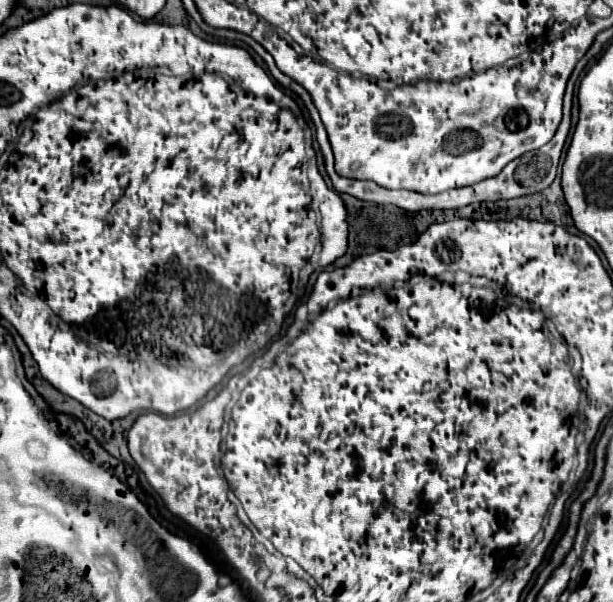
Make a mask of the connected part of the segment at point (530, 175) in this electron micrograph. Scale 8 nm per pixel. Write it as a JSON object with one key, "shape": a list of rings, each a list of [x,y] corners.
{"shape":[[[259,45],[257,47],[257,53],[265,59],[265,63],[267,63],[267,67],[269,67],[269,73],[273,75],[273,79],[277,81],[277,83],[281,83],[285,89],[291,89],[291,91],[295,91],[303,101],[305,101],[305,107],[309,109],[309,113],[311,113],[311,121],[315,123],[315,129],[317,129],[317,141],[319,141],[319,147],[321,147],[321,153],[323,153],[323,159],[325,159],[325,167],[327,167],[327,173],[329,173],[329,177],[331,177],[331,183],[333,183],[333,187],[335,187],[335,191],[337,193],[347,193],[347,195],[353,195],[353,197],[357,197],[357,199],[361,199],[361,201],[371,201],[371,203],[379,203],[379,205],[385,205],[385,203],[391,203],[391,205],[397,205],[397,207],[401,207],[401,209],[405,209],[405,211],[421,211],[421,209],[459,209],[459,207],[465,207],[465,205],[471,205],[471,203],[477,203],[477,201],[499,201],[499,199],[515,199],[515,197],[521,197],[521,195],[529,195],[529,193],[539,193],[539,191],[543,191],[543,189],[547,189],[551,183],[553,183],[553,179],[555,179],[555,173],[557,173],[557,167],[559,167],[559,157],[561,157],[561,149],[563,149],[563,143],[565,143],[565,137],[567,137],[567,133],[569,133],[569,117],[571,117],[571,103],[569,103],[569,99],[565,99],[565,115],[563,115],[563,119],[561,119],[561,123],[559,123],[559,129],[557,129],[557,133],[553,135],[553,139],[547,143],[547,145],[543,145],[541,149],[537,149],[537,151],[533,151],[533,153],[525,153],[525,155],[521,155],[521,157],[517,157],[517,159],[513,159],[499,175],[495,175],[495,177],[491,177],[491,179],[485,179],[485,181],[481,181],[481,183],[475,183],[475,185],[471,185],[471,187],[461,187],[461,189],[449,189],[449,191],[443,191],[443,193],[439,193],[439,195],[423,195],[423,193],[417,193],[417,191],[389,191],[389,189],[383,189],[383,187],[379,187],[377,183],[373,183],[373,181],[359,181],[359,179],[347,179],[347,177],[341,177],[341,175],[337,175],[335,173],[335,169],[333,169],[333,153],[331,153],[331,145],[329,145],[329,139],[327,139],[327,133],[325,133],[325,127],[323,127],[323,123],[321,123],[321,119],[319,119],[319,113],[317,113],[317,109],[315,109],[315,105],[313,105],[313,99],[311,99],[311,95],[299,85],[299,83],[295,83],[291,77],[287,77],[285,73],[281,73],[279,69],[277,69],[277,65],[275,65],[275,61],[273,61],[273,57]]]}

